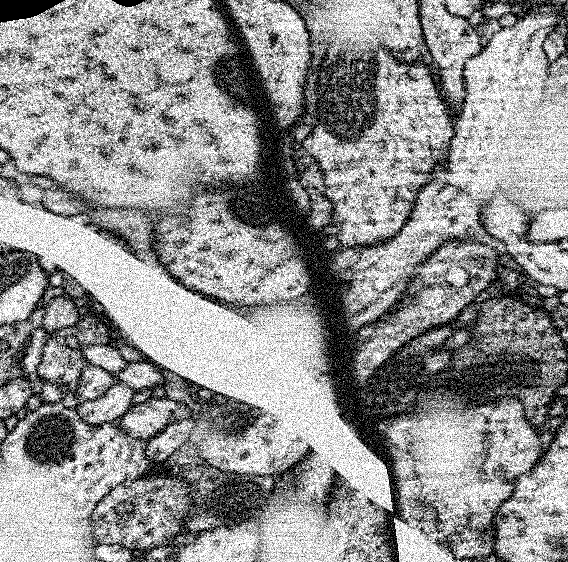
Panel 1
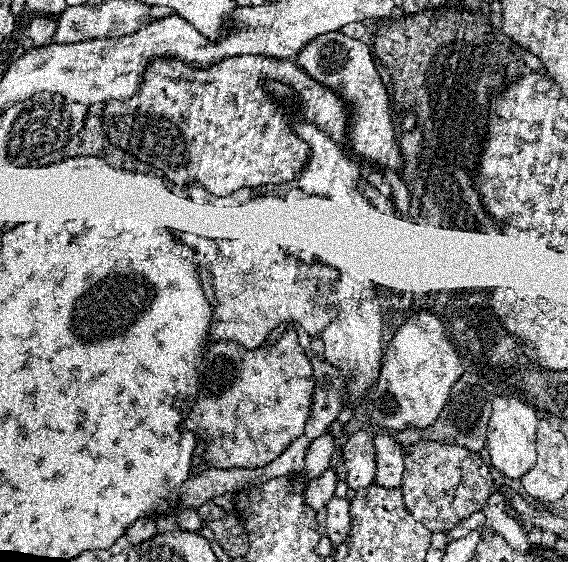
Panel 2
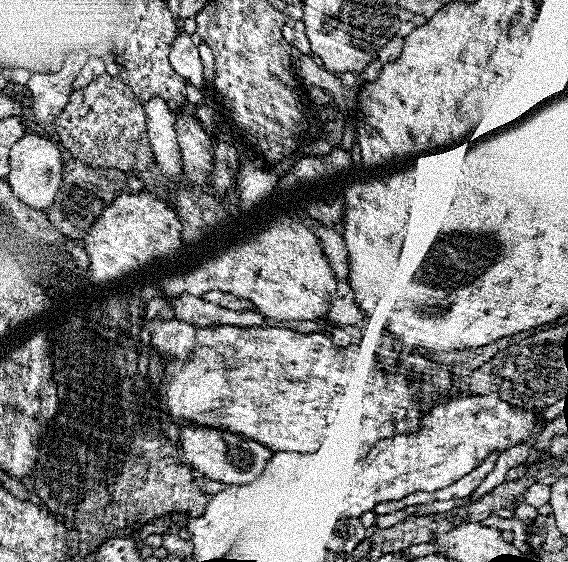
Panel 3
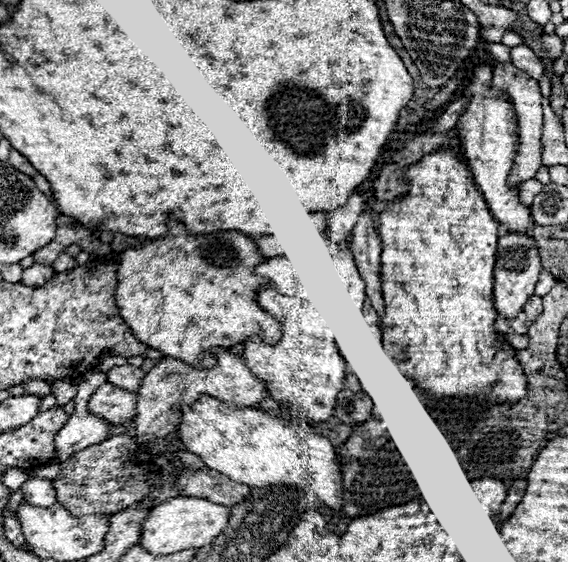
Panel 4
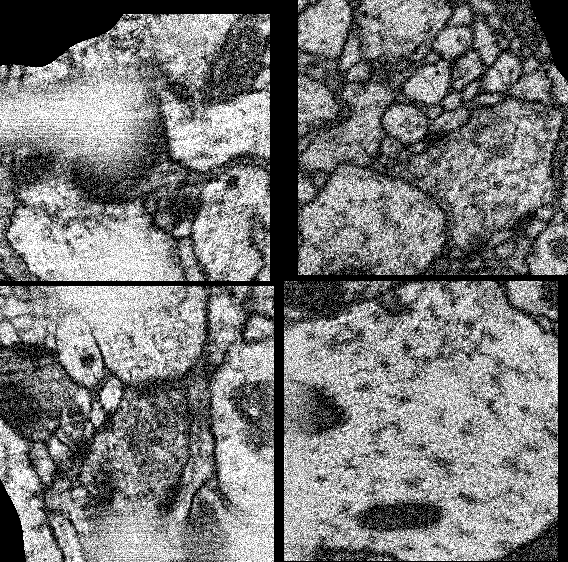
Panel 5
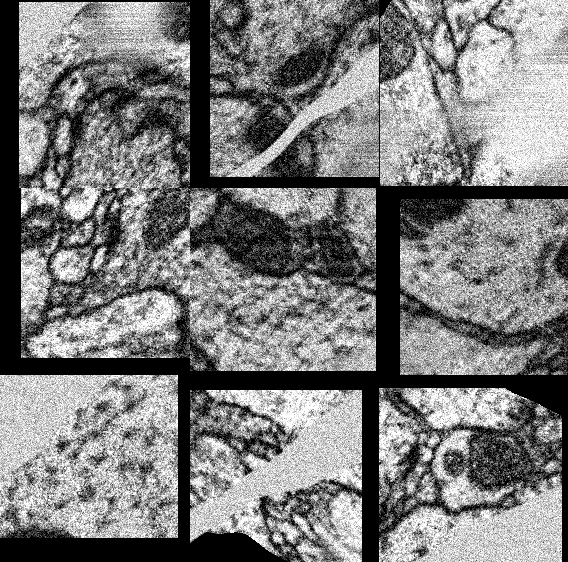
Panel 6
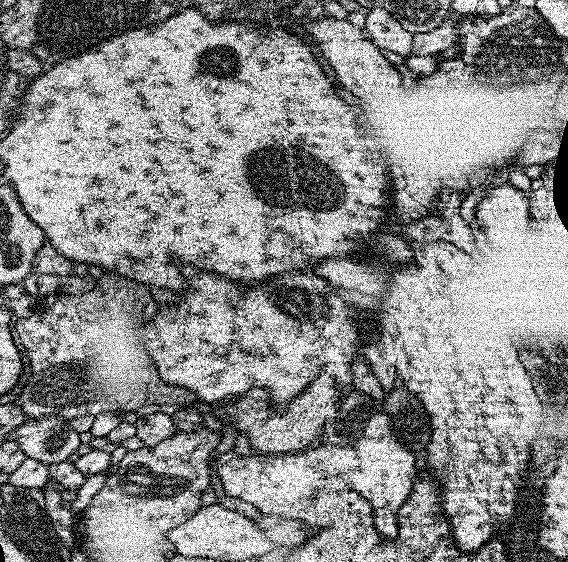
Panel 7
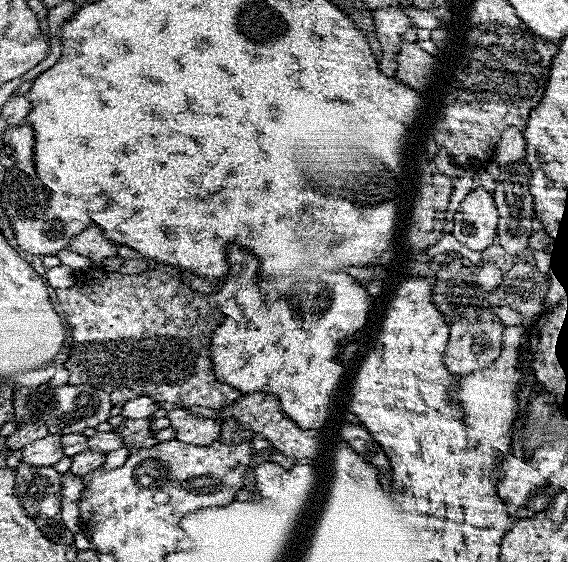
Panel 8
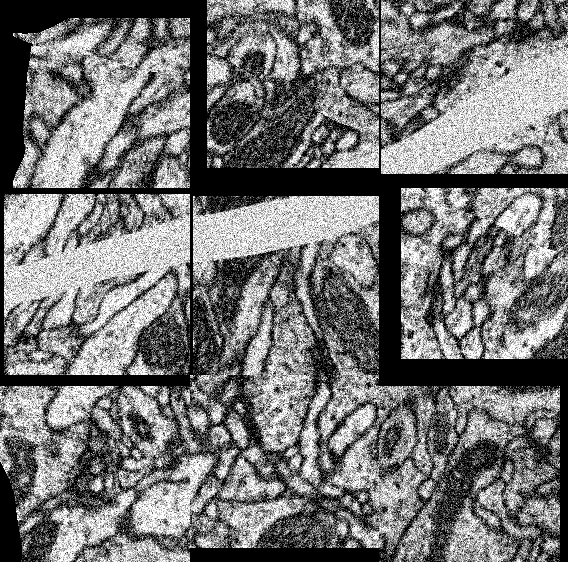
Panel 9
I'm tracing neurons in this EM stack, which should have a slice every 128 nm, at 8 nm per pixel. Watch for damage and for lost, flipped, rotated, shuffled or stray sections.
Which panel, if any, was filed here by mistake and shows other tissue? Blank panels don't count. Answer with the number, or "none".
9

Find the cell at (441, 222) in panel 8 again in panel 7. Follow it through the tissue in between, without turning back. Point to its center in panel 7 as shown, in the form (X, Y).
(368, 75)

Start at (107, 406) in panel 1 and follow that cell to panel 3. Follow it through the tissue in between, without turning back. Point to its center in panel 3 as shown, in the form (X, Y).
(184, 58)

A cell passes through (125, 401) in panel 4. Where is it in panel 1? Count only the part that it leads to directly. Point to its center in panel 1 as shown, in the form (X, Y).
(146, 420)

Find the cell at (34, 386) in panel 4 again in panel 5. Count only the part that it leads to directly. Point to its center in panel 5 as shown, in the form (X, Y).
(447, 121)

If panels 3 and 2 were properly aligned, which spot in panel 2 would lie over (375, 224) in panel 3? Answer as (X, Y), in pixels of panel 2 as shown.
(185, 332)

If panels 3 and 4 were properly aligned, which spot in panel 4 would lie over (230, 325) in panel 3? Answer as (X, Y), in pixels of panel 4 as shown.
(386, 293)

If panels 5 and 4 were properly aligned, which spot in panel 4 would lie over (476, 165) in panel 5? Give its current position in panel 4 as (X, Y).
(55, 344)

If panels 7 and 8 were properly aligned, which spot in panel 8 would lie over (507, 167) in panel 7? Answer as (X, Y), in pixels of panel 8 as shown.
(478, 178)

